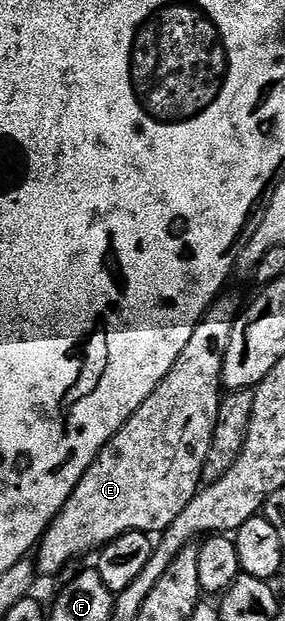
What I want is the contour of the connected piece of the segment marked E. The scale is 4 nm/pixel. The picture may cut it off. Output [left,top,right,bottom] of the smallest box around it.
[37,295,241,577]

